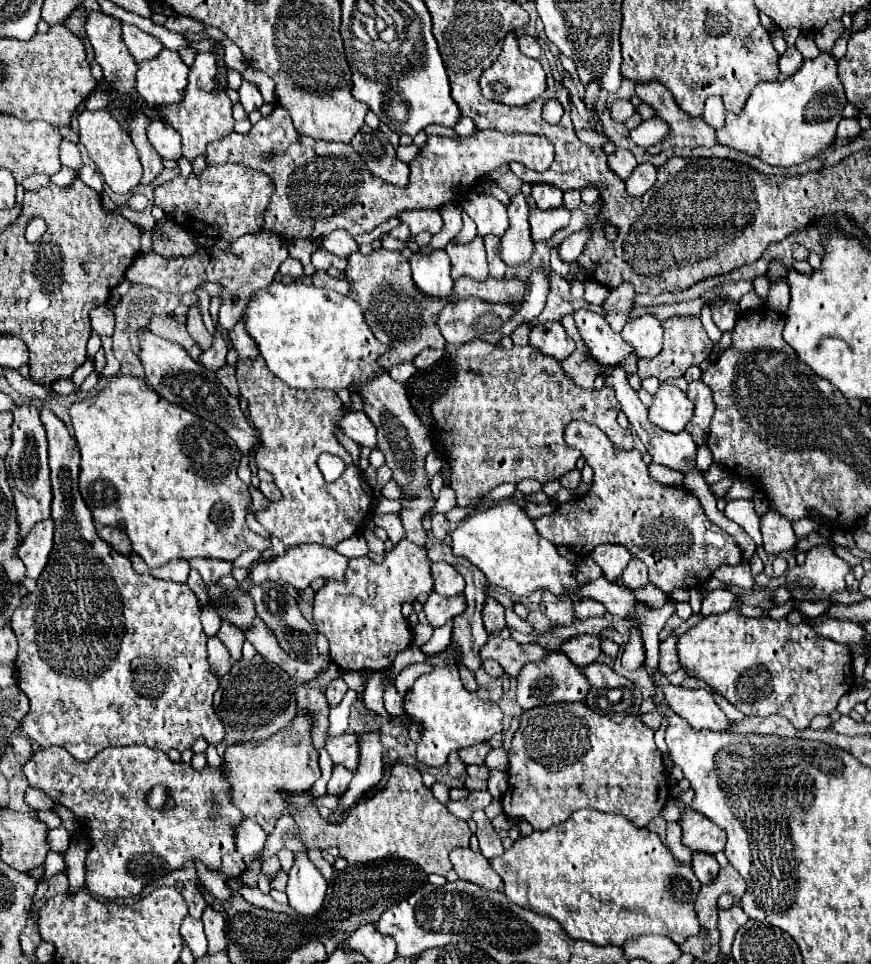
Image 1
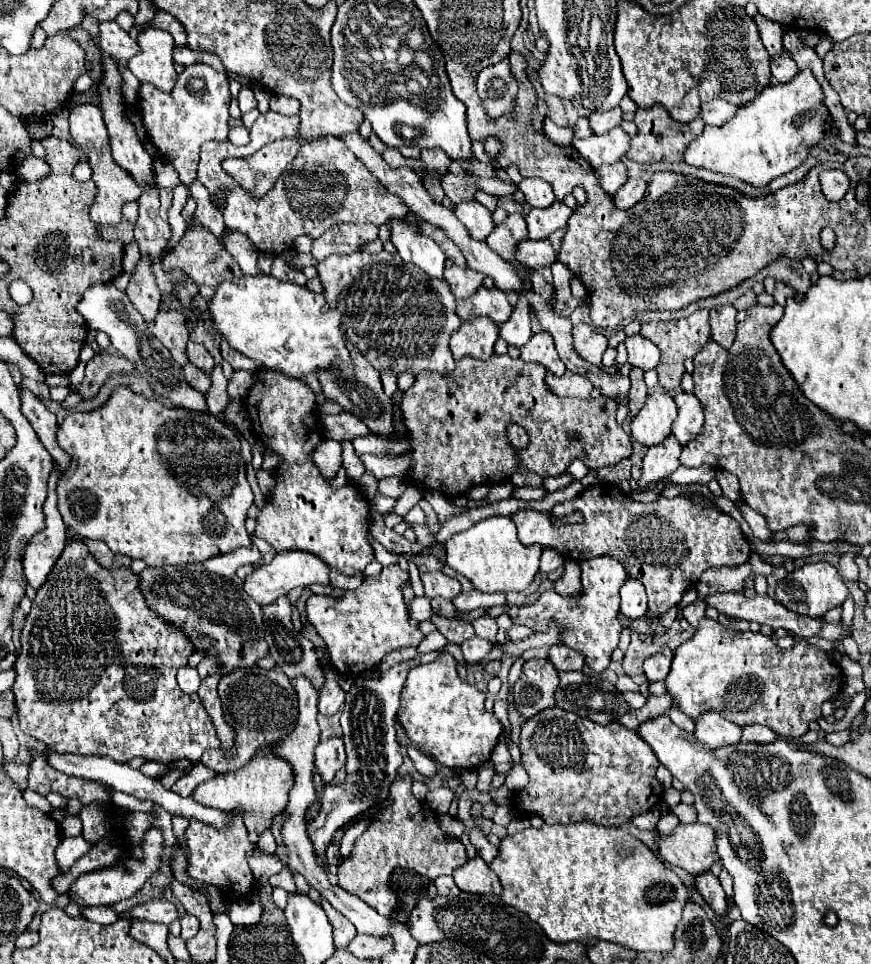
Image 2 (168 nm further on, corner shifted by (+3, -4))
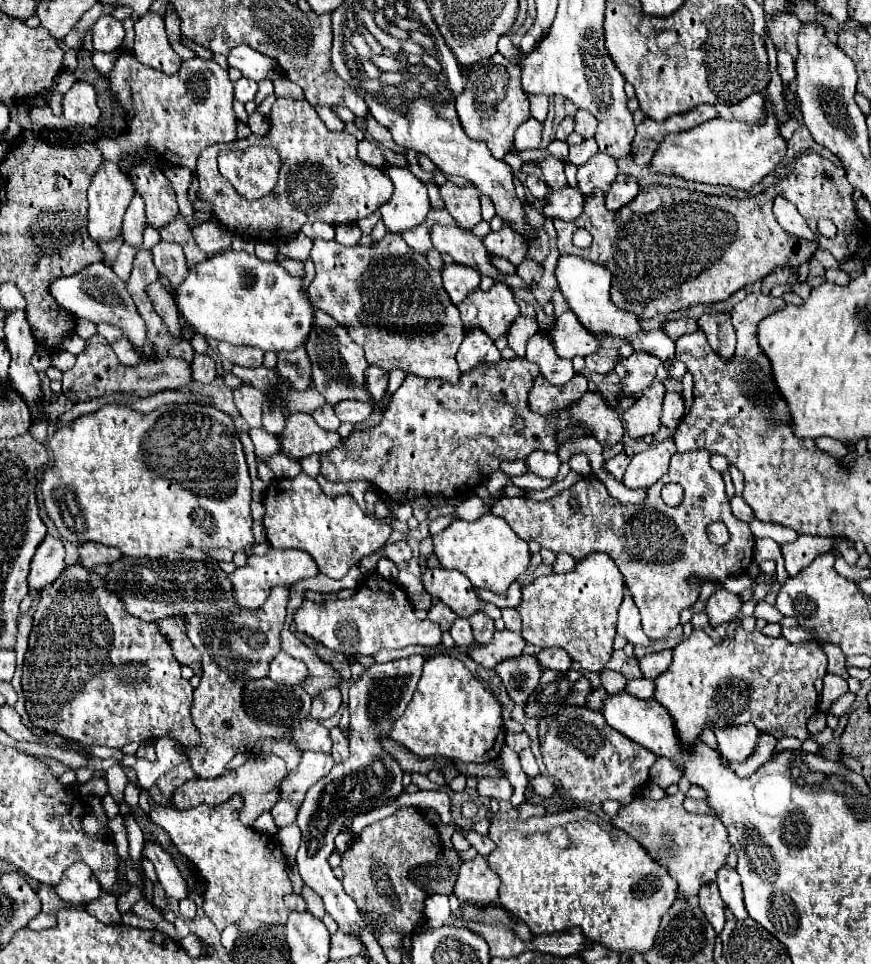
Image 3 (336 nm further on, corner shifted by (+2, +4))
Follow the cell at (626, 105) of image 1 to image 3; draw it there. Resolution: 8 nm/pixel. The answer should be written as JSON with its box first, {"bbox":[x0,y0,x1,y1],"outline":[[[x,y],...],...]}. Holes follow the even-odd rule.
{"bbox":[575,109,597,137],"outline":[[[579,109],[577,115],[575,115],[575,131],[581,135],[581,137],[593,137],[595,131],[597,131],[597,119],[595,115],[591,115],[589,111],[583,111]]]}

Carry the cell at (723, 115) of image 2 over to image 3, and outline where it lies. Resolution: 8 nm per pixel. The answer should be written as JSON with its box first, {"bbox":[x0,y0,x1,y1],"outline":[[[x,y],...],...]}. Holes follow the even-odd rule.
{"bbox":[717,93,765,123],"outline":[[[753,93],[747,95],[743,101],[735,103],[735,105],[725,105],[725,103],[717,103],[717,115],[725,121],[749,121],[749,123],[757,123],[757,119],[761,119],[761,111],[763,111],[763,103],[765,97],[761,93]]]}

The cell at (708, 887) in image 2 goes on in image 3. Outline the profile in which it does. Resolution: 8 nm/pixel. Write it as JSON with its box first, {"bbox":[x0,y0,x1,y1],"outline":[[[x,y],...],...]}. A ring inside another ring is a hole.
{"bbox":[699,883,725,933],"outline":[[[709,883],[709,885],[701,887],[699,905],[705,911],[709,923],[713,925],[713,929],[719,933],[723,929],[723,925],[725,925],[725,903],[723,903],[723,899],[719,895],[717,883]]]}

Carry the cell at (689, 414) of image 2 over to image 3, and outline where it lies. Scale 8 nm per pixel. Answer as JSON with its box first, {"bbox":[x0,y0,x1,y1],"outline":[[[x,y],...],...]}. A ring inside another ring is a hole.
{"bbox":[661,393,685,429],"outline":[[[667,393],[663,401],[661,423],[669,429],[677,429],[683,415],[685,415],[685,397],[681,393]]]}

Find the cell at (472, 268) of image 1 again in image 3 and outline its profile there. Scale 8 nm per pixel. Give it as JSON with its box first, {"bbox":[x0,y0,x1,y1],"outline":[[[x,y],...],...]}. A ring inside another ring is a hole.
{"bbox":[441,263,481,305],"outline":[[[451,263],[451,265],[445,265],[441,273],[443,273],[443,287],[455,305],[461,303],[461,299],[465,299],[469,291],[479,287],[481,275],[473,267]]]}

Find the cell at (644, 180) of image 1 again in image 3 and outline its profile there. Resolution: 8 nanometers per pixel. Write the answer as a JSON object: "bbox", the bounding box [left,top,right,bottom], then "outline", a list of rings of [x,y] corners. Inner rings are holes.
{"bbox":[605,175,639,211],"outline":[[[617,175],[617,179],[613,181],[611,189],[605,193],[607,207],[611,211],[617,211],[623,205],[627,205],[629,201],[633,201],[637,193],[639,193],[639,183],[633,177],[629,177],[629,175]]]}

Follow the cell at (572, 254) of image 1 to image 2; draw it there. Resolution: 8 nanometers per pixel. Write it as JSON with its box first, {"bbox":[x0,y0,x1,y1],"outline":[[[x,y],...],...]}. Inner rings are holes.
{"bbox":[516,239,556,269],"outline":[[[526,239],[524,243],[520,243],[520,247],[516,247],[516,261],[528,269],[536,269],[536,267],[552,265],[556,261],[556,253],[552,251],[548,239],[540,239],[540,241]]]}

